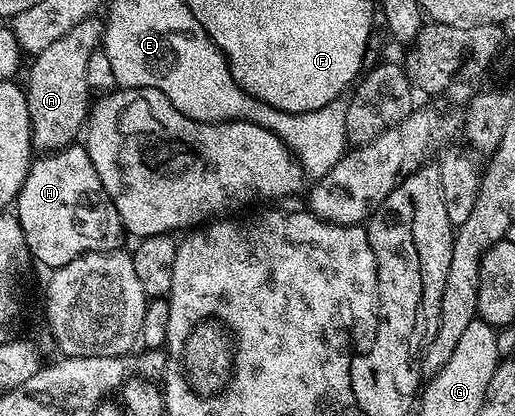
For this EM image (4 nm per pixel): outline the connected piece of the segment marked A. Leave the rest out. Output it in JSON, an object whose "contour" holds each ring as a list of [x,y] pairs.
{"contour":[[[99,17],[83,20],[32,58],[35,60],[27,71],[25,90],[31,122],[31,145],[36,152],[59,151],[72,146],[78,140],[75,138],[84,134],[93,99],[89,81],[85,81],[85,69],[89,57],[93,57],[102,44],[104,26],[104,20]]]}

